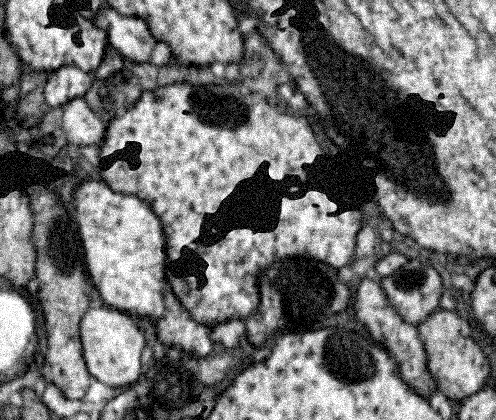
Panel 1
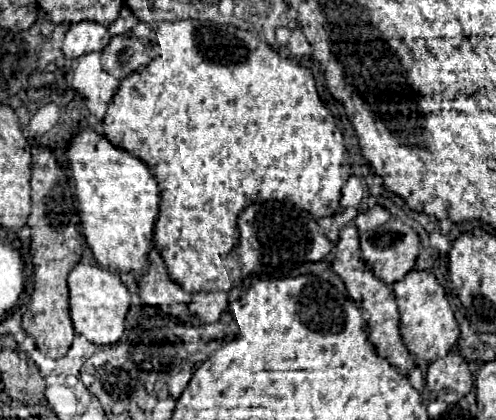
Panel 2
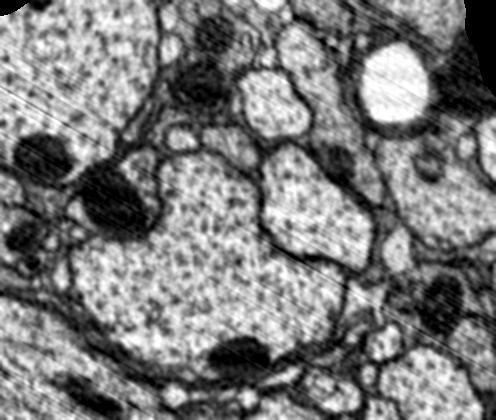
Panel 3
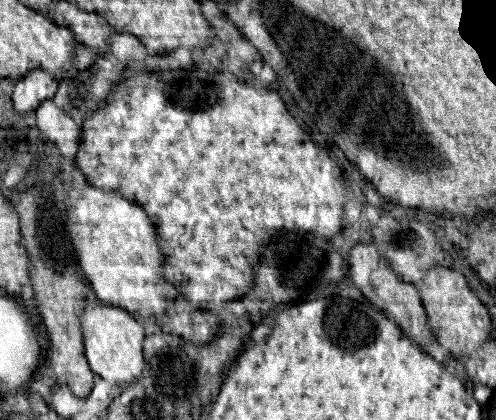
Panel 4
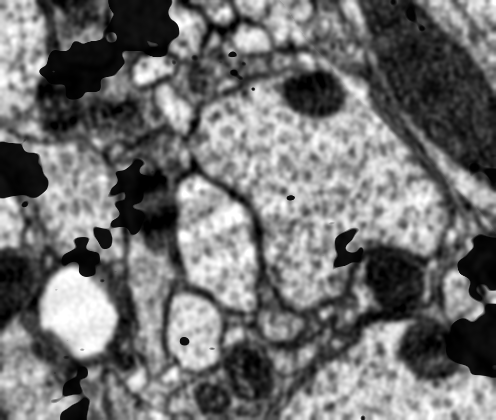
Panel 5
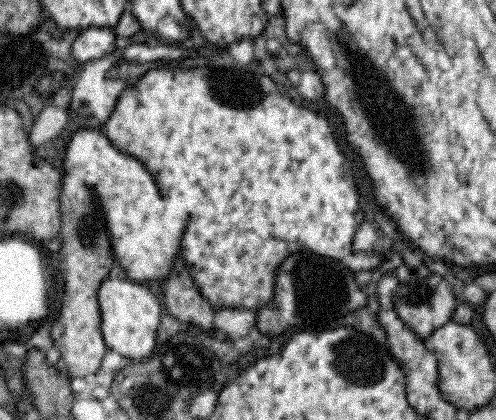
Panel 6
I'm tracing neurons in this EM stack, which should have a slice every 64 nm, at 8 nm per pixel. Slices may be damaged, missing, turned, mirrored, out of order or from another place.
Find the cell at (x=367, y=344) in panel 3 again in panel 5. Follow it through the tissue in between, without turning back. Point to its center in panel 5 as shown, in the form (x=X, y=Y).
(x=156, y=65)

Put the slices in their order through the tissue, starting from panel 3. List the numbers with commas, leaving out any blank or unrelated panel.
3, 6, 2, 1, 4, 5

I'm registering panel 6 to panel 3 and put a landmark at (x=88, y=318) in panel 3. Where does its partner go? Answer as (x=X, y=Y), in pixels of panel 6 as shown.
(x=355, y=186)

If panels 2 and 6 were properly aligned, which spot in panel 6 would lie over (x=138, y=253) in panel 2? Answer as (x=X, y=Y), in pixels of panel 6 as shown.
(x=170, y=271)

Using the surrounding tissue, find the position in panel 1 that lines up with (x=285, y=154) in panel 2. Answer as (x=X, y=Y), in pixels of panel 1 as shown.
(x=293, y=206)

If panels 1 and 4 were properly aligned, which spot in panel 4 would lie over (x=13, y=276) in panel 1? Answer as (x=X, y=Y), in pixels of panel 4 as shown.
(x=5, y=282)

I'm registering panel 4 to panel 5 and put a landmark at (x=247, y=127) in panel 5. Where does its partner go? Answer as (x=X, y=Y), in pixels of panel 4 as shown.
(x=135, y=137)

